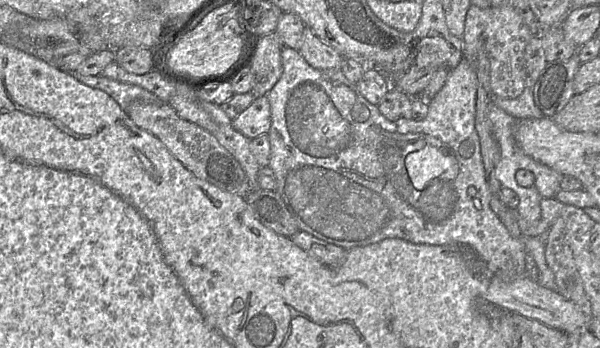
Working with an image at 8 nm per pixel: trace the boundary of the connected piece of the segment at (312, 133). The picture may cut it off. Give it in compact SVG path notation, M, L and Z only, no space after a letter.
M284 46L281 51L283 73L273 88L266 93L271 106L271 127L267 133L271 145L268 167L272 169L277 181L275 191L280 193L287 207L294 216L299 230L308 232L328 243L341 246L347 250L380 242L386 238L400 238L414 244L446 245L464 244L473 248L486 263L488 270L495 276L511 280L522 275L532 275L545 288L556 289L555 276L545 257L544 236L512 237L499 216L490 207L494 195L486 179L480 141L475 128L476 92L478 88L475 68L464 57L448 73L443 87L430 99L428 113L422 120L399 118L389 120L381 114L378 106L367 101L358 91L356 84L344 77L340 68L321 70L311 66L301 53Z

